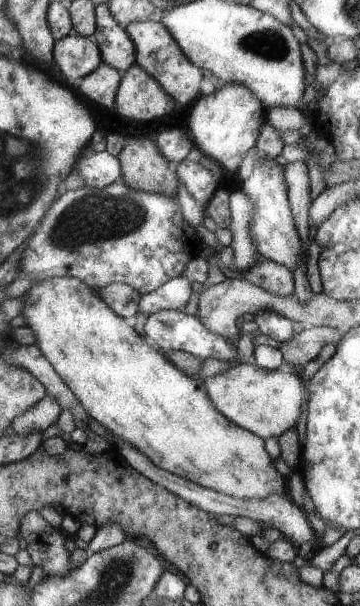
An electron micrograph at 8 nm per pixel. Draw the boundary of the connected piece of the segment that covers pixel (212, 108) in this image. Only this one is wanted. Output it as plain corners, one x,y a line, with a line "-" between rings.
224,83
209,95
201,95
189,112
189,130
192,143
205,156
216,160
225,172
224,178
231,178
228,172
235,172
245,158
247,150
259,140
262,126
267,121
264,103
248,86
241,83

